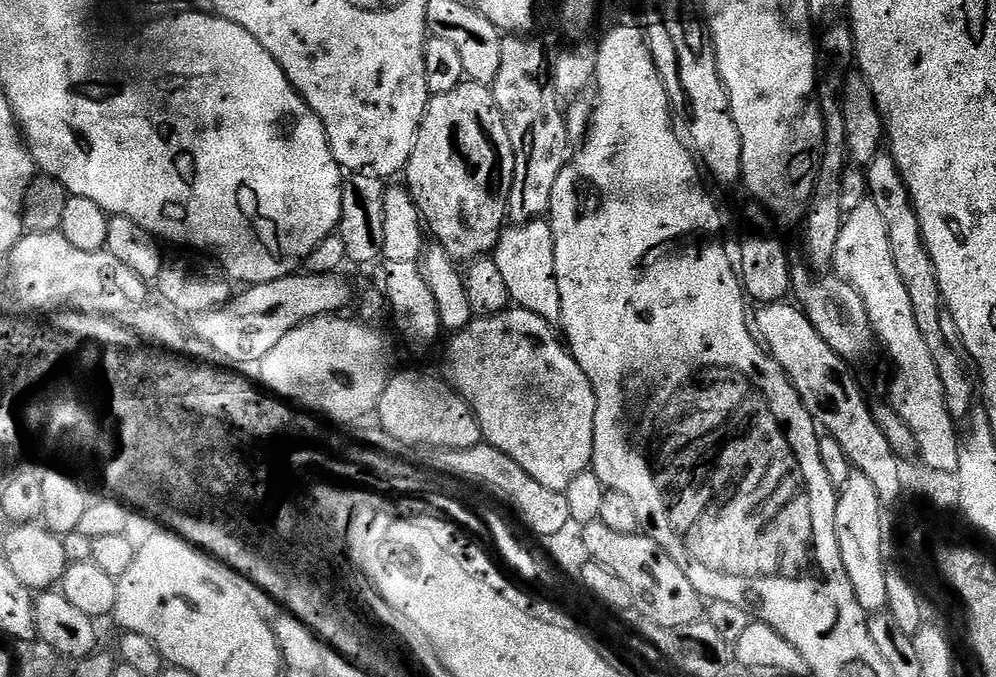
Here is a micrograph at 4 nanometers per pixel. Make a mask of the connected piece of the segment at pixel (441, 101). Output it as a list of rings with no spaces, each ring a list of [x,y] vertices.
[[[465,82],[459,84],[454,90],[450,90],[450,94],[438,94],[431,97],[428,101],[428,108],[424,112],[424,120],[420,124],[420,129],[416,135],[416,145],[408,159],[408,167],[406,169],[406,187],[408,193],[411,194],[412,200],[418,206],[423,223],[426,225],[427,231],[430,233],[439,247],[446,250],[446,254],[457,262],[471,262],[495,253],[496,244],[500,241],[500,233],[506,227],[506,213],[508,211],[508,196],[512,192],[512,179],[516,173],[516,159],[514,158],[514,150],[510,142],[510,134],[504,125],[502,114],[498,110],[496,100],[492,97],[492,90],[486,84],[474,84]]]

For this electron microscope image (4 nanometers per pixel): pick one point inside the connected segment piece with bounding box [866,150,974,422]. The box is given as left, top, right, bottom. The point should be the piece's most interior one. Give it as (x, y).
(886, 188)

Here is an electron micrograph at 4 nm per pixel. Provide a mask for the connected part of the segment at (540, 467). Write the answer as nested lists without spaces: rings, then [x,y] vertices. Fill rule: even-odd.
[[[515,306],[496,316],[473,319],[467,328],[451,337],[448,372],[452,375],[451,387],[472,407],[480,423],[481,437],[502,450],[502,454],[514,458],[534,482],[542,482],[546,490],[564,493],[578,474],[589,471],[592,463],[596,395],[582,366],[578,366],[556,332],[557,329],[538,318],[538,314]]]

